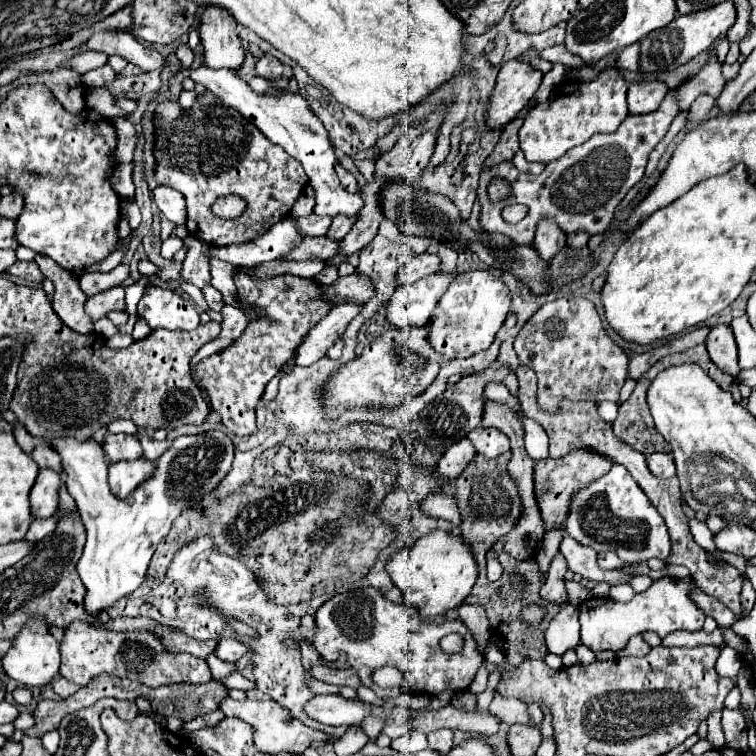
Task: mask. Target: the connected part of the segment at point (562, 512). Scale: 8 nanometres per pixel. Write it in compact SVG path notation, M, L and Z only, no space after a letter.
M577 449L561 459L541 459L535 463L535 499L537 505L541 509L541 517L543 517L543 525L545 531L551 529L561 529L565 523L565 517L569 515L569 501L573 501L573 493L579 493L581 489L585 489L585 485L591 485L593 481L597 481L599 477L603 477L605 473L609 473L609 469L613 467L611 459L591 453L587 449Z

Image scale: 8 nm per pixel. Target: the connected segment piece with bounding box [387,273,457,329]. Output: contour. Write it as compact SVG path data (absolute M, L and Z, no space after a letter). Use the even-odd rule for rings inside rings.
M433 273L411 285L397 287L387 303L387 321L391 327L409 329L425 325L455 275L457 273Z

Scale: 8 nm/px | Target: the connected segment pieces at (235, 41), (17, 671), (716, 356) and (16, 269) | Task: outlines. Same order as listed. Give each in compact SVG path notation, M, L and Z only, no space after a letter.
M207 5L201 15L201 43L205 47L205 63L239 69L243 65L245 49L237 35L237 21L225 9Z
M33 617L29 621L29 625L25 625L21 629L21 633L13 641L13 647L9 649L9 653L1 659L3 671L7 677L15 679L17 683L21 683L25 687L43 687L55 679L55 675L59 671L59 649L57 649L57 639L47 629L49 627L45 625L43 617Z
M717 325L707 335L707 351L711 361L727 375L737 377L739 365L737 365L737 345L733 339L733 333L727 325Z
M17 261L17 265L11 265L7 271L31 283L41 283L45 279L45 275L39 271L39 265L35 261Z

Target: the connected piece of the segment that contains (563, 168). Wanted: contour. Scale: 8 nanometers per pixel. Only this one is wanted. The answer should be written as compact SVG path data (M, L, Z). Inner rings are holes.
M669 89L667 97L663 99L657 111L647 115L627 115L615 133L593 135L583 145L569 149L561 159L551 161L539 175L521 173L511 161L505 161L491 169L483 169L479 179L479 191L477 191L477 197L481 203L481 227L491 233L493 231L505 233L515 243L533 243L535 227L541 217L557 219L559 227L565 233L573 233L577 229L585 229L589 235L603 233L609 227L627 191L645 175L649 153L665 137L673 117L679 113L675 91L677 89ZM493 179L503 179L511 185L511 193L507 199L497 203L489 199L487 187ZM511 203L523 203L529 207L527 217L517 225L509 225L501 217L501 209Z

